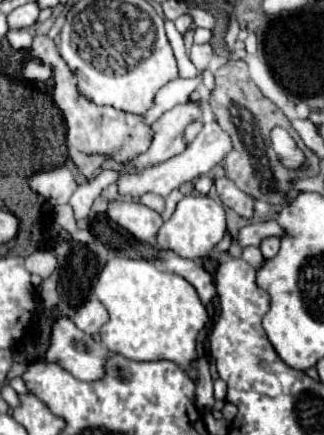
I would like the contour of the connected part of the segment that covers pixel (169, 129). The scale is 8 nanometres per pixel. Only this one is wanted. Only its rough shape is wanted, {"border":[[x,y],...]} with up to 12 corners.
{"border":[[186,102],[152,124],[152,144],[126,162],[148,168],[180,154],[204,102]]}

